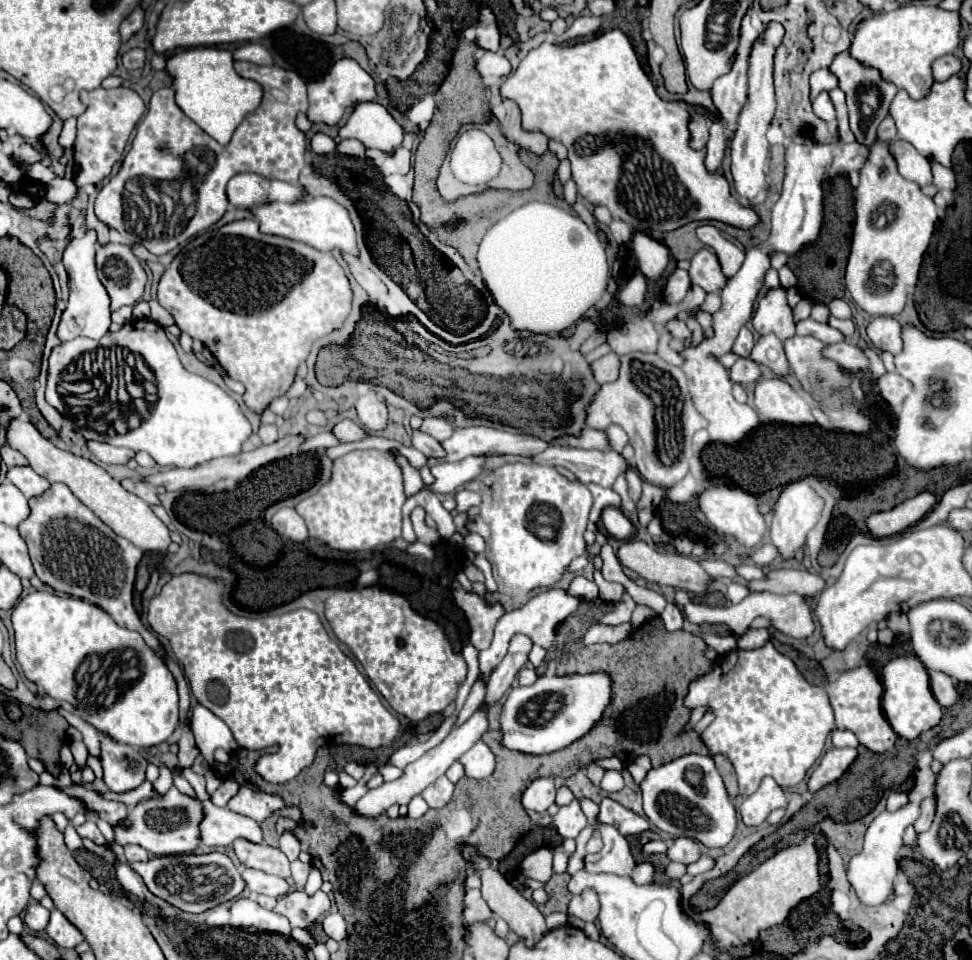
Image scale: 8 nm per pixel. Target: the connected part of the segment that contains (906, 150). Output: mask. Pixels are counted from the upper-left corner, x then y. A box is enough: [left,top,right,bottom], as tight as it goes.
[890,141,932,187]

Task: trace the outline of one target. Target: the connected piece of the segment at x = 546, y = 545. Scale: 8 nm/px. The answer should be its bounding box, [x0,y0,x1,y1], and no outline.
[480,463,592,597]

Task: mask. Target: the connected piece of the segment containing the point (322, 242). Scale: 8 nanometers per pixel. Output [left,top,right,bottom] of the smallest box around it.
[252,197,358,257]

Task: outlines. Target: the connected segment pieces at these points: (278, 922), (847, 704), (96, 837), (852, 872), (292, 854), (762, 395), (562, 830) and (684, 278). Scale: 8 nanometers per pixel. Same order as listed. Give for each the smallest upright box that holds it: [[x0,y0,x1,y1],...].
[[224,887,290,935],[828,665,896,753],[76,819,108,845],[848,751,936,905],[280,831,300,861],[754,379,816,425],[554,799,588,839],[664,269,690,303]]

